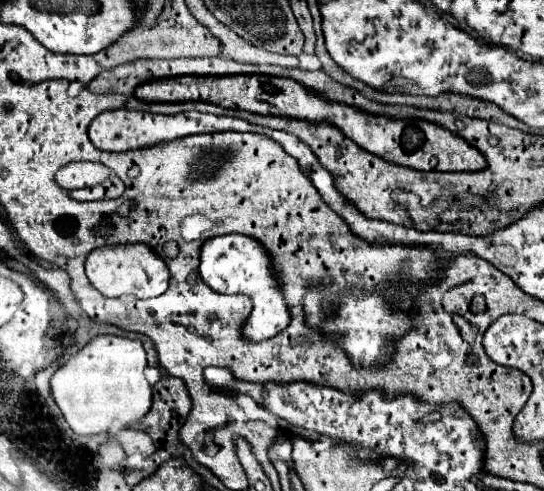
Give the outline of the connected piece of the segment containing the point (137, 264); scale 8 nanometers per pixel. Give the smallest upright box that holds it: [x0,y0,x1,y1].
[85,244,169,298]

